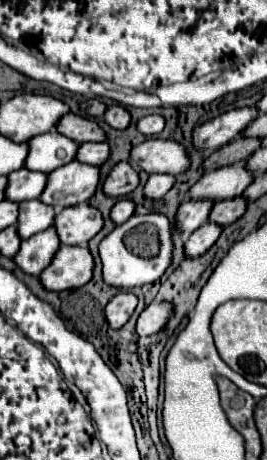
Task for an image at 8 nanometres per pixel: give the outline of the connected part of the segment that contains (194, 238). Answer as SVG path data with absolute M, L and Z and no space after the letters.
M203 224L201 228L197 228L197 232L193 232L189 236L189 240L185 242L185 258L195 258L207 252L209 246L215 244L215 240L219 238L223 228L217 228L215 224Z

